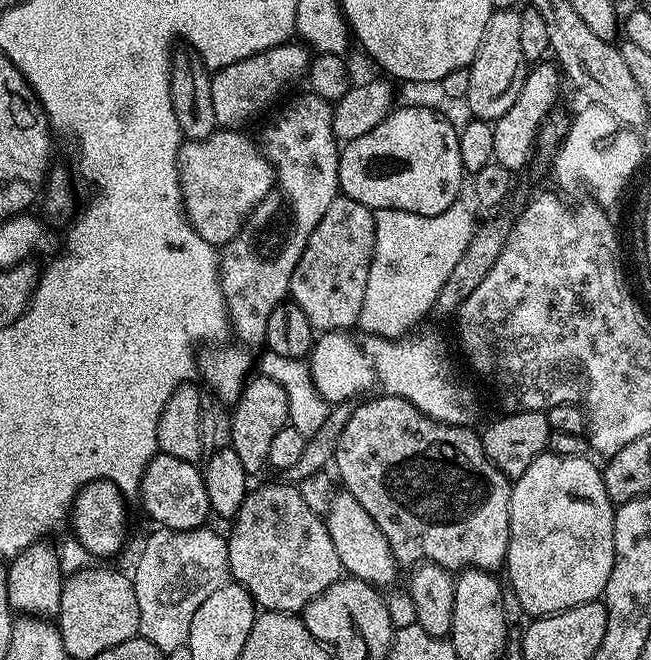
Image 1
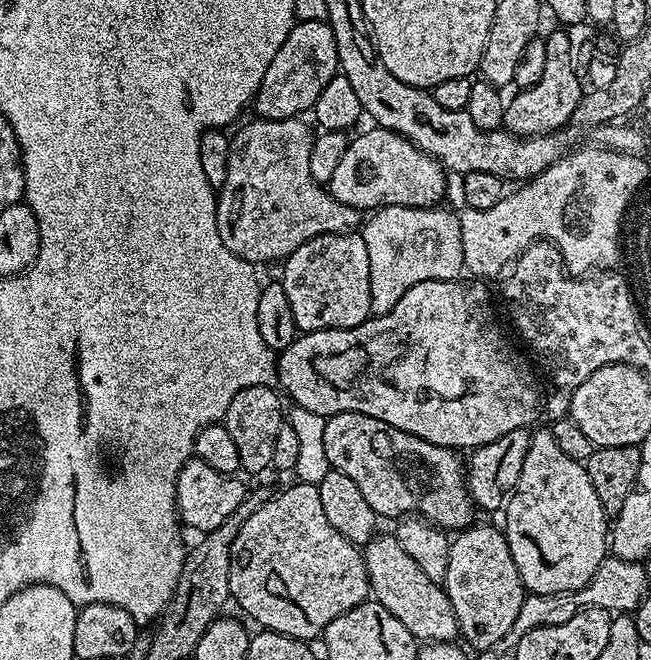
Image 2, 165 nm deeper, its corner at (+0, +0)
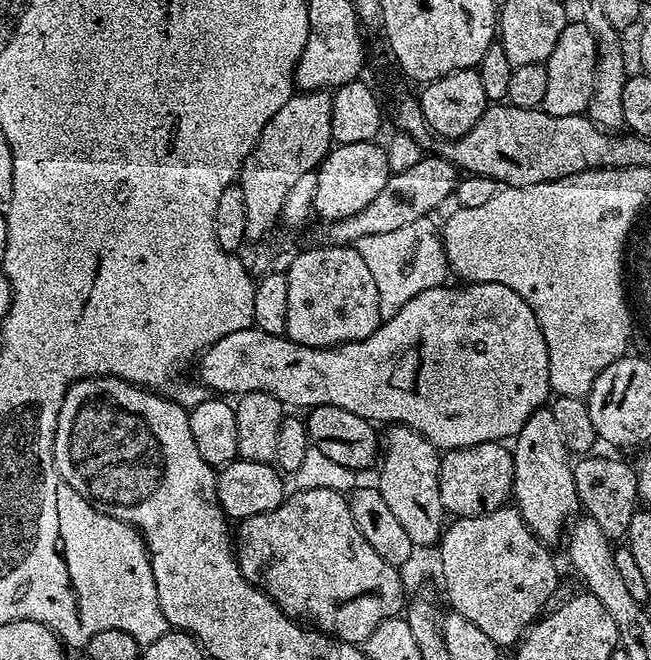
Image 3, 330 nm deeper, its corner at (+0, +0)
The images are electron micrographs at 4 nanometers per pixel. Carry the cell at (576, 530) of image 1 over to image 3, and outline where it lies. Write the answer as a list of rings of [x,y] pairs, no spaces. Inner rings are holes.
[[[551,407],[539,408],[526,418],[526,426],[514,438],[515,444],[516,448],[511,449],[516,479],[512,483],[514,506],[536,537],[549,546],[555,545],[555,540],[565,535],[570,521],[577,515],[580,499],[574,486],[573,461],[566,442],[562,442]]]

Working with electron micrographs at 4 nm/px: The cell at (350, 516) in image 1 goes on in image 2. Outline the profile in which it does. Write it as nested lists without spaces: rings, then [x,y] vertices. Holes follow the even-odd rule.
[[[377,534],[369,544],[363,545],[362,551],[371,595],[386,606],[386,610],[390,610],[390,614],[394,614],[394,618],[398,618],[398,622],[402,622],[402,626],[406,626],[417,641],[447,644],[460,636],[458,618],[447,592],[433,576],[424,573],[406,550],[402,550],[395,535]]]

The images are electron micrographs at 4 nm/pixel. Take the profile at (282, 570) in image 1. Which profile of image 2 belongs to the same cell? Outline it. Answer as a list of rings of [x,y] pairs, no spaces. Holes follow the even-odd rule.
[[[292,482],[292,485],[285,492],[277,491],[258,510],[254,510],[254,514],[250,514],[250,518],[246,518],[246,522],[242,522],[242,526],[234,534],[234,542],[230,546],[230,590],[228,595],[234,601],[234,604],[236,600],[237,606],[250,619],[257,620],[260,623],[259,627],[261,629],[277,632],[295,640],[312,642],[315,636],[316,639],[323,637],[326,626],[330,626],[330,622],[334,622],[334,618],[346,614],[346,610],[354,610],[354,606],[358,606],[369,599],[370,589],[363,551],[346,538],[342,538],[342,534],[338,534],[338,530],[334,530],[334,526],[330,526],[330,521],[326,519],[326,513],[322,510],[322,501],[318,499],[316,485]]]

